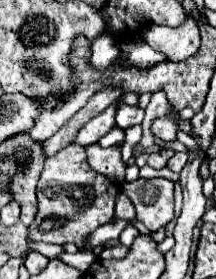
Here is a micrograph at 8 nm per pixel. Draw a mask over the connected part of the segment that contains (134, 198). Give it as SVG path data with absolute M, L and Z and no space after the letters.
M138 179L134 183L126 183L122 191L128 195L128 199L136 207L136 219L146 225L150 231L158 231L160 227L168 225L172 219L168 219L168 205L174 205L174 183L170 179Z

